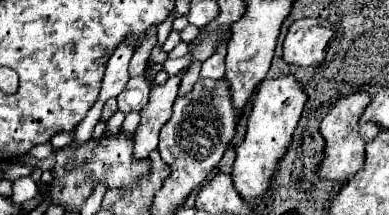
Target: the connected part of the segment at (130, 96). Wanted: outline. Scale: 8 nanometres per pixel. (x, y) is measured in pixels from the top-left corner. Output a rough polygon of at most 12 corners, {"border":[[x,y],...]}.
{"border":[[146,76],[130,78],[118,94],[118,108],[128,114],[148,102]]}

